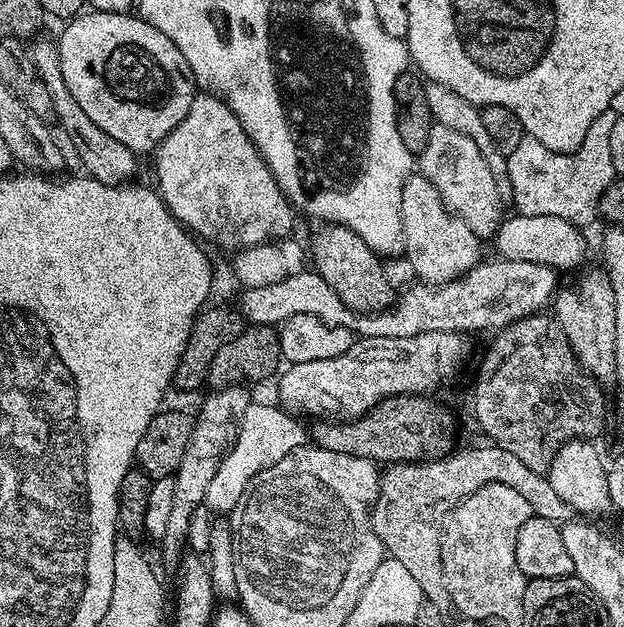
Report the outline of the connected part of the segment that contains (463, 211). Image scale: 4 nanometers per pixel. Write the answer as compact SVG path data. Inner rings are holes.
M433 125L426 148L418 155L418 170L434 184L440 199L447 204L452 213L457 214L481 240L491 239L502 221L502 203L498 196L498 184L494 184L494 172L486 164L478 144L454 128Z

